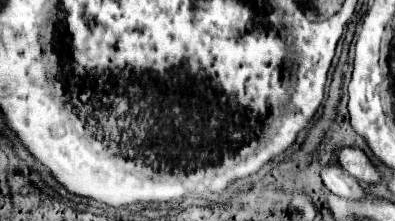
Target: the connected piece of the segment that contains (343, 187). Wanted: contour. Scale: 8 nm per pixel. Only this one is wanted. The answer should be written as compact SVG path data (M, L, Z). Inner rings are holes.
M326 163L326 165L322 165L320 175L322 175L324 185L336 195L342 195L342 197L360 197L360 195L364 195L358 181L354 181L350 175L346 175L340 169L340 165Z

